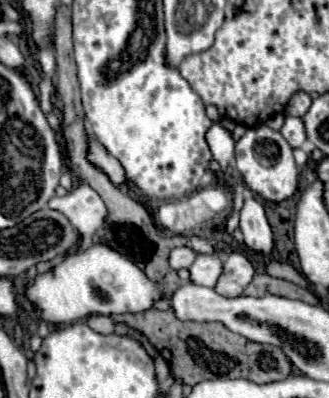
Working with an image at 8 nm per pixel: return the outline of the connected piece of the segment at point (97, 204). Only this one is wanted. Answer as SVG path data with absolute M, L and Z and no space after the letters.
M81 184L79 188L67 192L63 198L51 198L49 208L65 214L67 220L79 230L83 250L85 246L91 246L95 232L103 226L107 218L107 208L103 200L87 184Z

